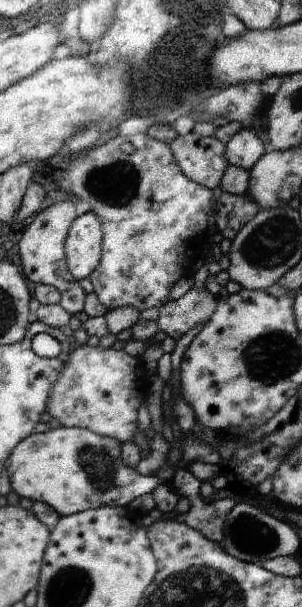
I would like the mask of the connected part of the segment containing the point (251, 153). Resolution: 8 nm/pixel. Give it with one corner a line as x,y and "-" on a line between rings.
248,121
242,123
242,129
238,133
234,133
234,137
226,143
226,155
232,165
248,169
248,171
264,155
264,145
256,137
256,133
248,125

